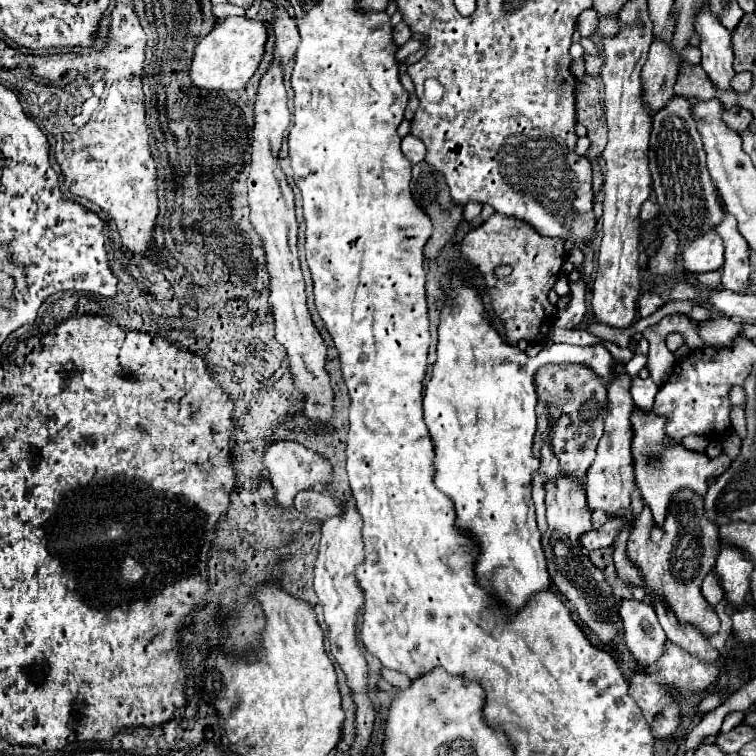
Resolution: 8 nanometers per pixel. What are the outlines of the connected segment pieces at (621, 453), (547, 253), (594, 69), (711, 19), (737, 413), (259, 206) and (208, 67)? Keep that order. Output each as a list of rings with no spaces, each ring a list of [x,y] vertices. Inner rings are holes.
[[[617,363],[617,377],[609,383],[609,415],[605,417],[605,433],[597,445],[597,457],[587,471],[587,501],[589,509],[603,509],[607,517],[627,509],[631,503],[631,495],[635,491],[635,477],[633,477],[633,463],[631,463],[631,423],[629,415],[633,411],[633,399],[629,393],[629,377],[623,371],[623,365]]]
[[[495,213],[483,225],[465,235],[459,251],[461,257],[475,265],[477,273],[485,279],[485,291],[491,297],[493,313],[503,323],[507,343],[517,345],[521,339],[529,343],[541,343],[545,337],[549,337],[559,309],[549,303],[547,293],[555,285],[559,269],[565,261],[565,249],[561,241],[545,239],[527,223]],[[501,265],[511,265],[513,273],[499,279],[495,269]]]
[[[587,53],[583,55],[583,59],[585,59],[587,75],[589,75],[589,77],[597,77],[597,75],[599,75],[599,71],[601,71],[603,59],[601,59],[601,57],[591,57],[591,55],[587,55]]]
[[[705,5],[695,17],[695,31],[701,37],[701,67],[709,75],[715,89],[731,91],[731,81],[735,77],[733,71],[733,49],[731,49],[731,31],[725,29],[715,15],[709,13]]]
[[[737,405],[731,407],[731,427],[739,433],[739,437],[745,437],[745,413],[743,413],[743,407],[737,407]]]
[[[283,9],[283,39],[273,43],[273,61],[267,73],[259,81],[255,105],[253,105],[253,143],[251,143],[251,163],[249,163],[249,217],[251,225],[261,237],[265,251],[267,273],[269,273],[269,307],[275,319],[275,339],[285,347],[289,355],[289,369],[295,389],[305,395],[303,415],[319,425],[327,425],[333,417],[333,389],[329,385],[329,373],[325,371],[327,349],[323,345],[321,333],[315,329],[309,309],[305,305],[305,281],[299,267],[297,255],[297,217],[293,203],[293,189],[287,183],[283,169],[279,167],[279,149],[283,143],[283,133],[289,127],[287,93],[283,85],[285,65],[295,57],[299,45],[299,31],[295,19]]]
[[[229,17],[199,41],[195,47],[193,63],[189,69],[189,79],[197,89],[205,91],[235,91],[243,89],[247,81],[257,71],[263,55],[263,45],[267,41],[267,31],[261,19]]]

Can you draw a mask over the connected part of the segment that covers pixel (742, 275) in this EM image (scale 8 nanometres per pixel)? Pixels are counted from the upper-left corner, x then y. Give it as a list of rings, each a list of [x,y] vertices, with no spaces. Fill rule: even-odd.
[[[725,213],[723,221],[717,225],[717,233],[725,241],[725,265],[721,271],[721,283],[725,289],[745,293],[745,289],[749,287],[749,273],[751,273],[749,245],[745,237],[741,237],[735,217]]]

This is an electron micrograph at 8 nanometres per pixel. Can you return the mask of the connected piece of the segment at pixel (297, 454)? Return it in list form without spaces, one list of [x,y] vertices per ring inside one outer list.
[[[273,441],[263,449],[263,465],[269,473],[269,483],[275,493],[275,503],[281,509],[293,507],[293,497],[303,491],[317,487],[319,483],[327,483],[331,477],[331,465],[325,457],[313,453],[311,449],[295,443],[295,441]]]

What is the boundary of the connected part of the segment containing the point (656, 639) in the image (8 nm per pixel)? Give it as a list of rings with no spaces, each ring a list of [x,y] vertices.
[[[623,601],[621,607],[619,607],[619,613],[623,617],[623,625],[625,625],[625,643],[635,659],[635,663],[639,667],[649,667],[653,665],[655,661],[659,661],[661,653],[665,653],[665,643],[667,643],[667,637],[665,637],[665,631],[661,629],[659,621],[657,621],[657,615],[655,615],[655,609],[645,603],[645,601]]]

